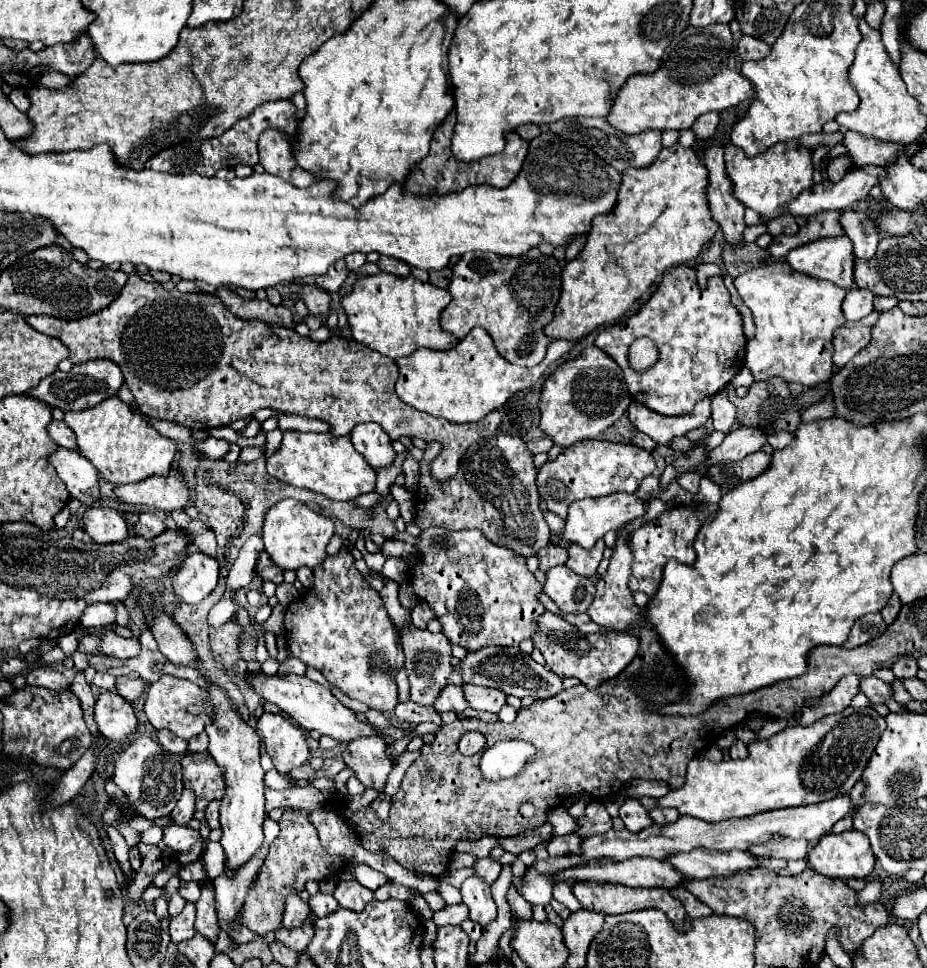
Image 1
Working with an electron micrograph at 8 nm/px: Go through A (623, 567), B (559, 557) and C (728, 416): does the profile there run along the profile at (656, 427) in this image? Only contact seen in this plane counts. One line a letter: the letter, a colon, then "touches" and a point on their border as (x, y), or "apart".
A: apart
B: apart
C: touches (711, 407)

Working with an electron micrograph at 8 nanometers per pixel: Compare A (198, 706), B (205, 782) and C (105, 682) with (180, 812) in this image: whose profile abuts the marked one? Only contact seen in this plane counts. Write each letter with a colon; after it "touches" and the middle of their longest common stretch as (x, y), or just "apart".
A: apart
B: touches (194, 795)
C: apart

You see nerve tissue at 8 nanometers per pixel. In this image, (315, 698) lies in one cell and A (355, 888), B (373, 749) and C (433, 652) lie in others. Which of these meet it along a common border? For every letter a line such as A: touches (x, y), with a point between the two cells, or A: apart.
A: apart
B: touches (362, 736)
C: apart

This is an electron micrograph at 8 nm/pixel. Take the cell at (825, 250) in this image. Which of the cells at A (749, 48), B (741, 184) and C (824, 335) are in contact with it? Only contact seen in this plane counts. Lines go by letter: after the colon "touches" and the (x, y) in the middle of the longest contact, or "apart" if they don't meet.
A: apart
B: apart
C: touches (814, 277)

